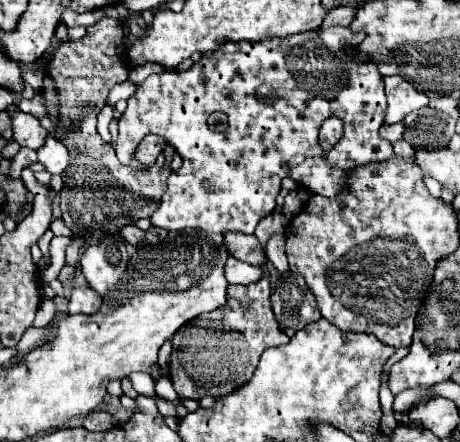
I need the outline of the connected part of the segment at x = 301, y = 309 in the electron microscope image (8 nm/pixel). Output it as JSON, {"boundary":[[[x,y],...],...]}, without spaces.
{"boundary":[[[282,273],[272,291],[272,309],[280,329],[288,335],[306,327],[308,323],[318,321],[322,315],[318,303],[308,289],[302,275]]]}

